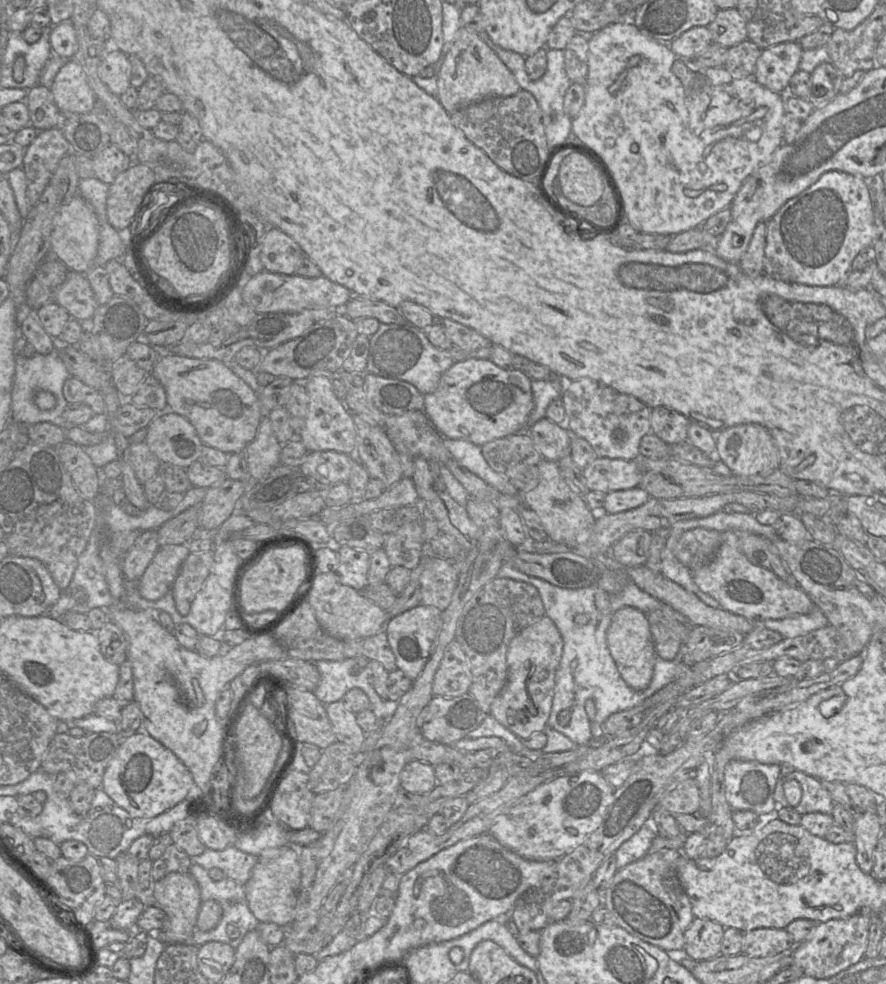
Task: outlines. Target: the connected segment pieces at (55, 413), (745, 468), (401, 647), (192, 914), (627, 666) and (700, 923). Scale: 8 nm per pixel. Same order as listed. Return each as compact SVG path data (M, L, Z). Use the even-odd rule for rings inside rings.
M54 348L49 354L36 353L31 358L19 356L16 361L14 382L12 388L11 417L13 422L21 425L34 425L48 422L67 430L73 425L69 425L63 418L63 412L68 402L63 395L63 385L70 376L67 368L59 356L58 349ZM37 390L47 390L56 397L56 406L52 410L42 411L34 402L34 394Z
M756 423L738 424L728 427L716 436L716 452L732 475L752 476L769 473L779 468L779 453L769 431Z
M419 604L401 614L390 617L385 628L388 642L396 659L396 666L414 681L430 659L441 628L441 611L434 606Z
M172 872L154 883L152 903L162 909L166 915L160 933L155 936L164 944L184 944L196 928L198 913L202 904L200 890L193 876L187 873Z
M633 607L617 610L611 619L606 640L610 654L626 684L634 690L646 689L653 677L656 652L646 615Z
M694 917L684 932L683 952L695 961L703 961L720 955L725 928L709 919Z

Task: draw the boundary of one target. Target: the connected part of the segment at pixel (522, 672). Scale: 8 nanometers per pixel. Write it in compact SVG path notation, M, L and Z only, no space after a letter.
M546 615L524 628L509 643L507 650L507 681L490 707L490 714L505 728L525 741L533 733L542 732L550 715L555 675L563 652L563 639L554 622Z

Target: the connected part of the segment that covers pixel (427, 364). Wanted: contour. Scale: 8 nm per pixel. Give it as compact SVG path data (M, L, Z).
M381 323L369 340L366 372L384 378L406 381L416 387L422 395L435 391L442 374L454 363L448 350L436 348L428 340L425 331L411 323Z

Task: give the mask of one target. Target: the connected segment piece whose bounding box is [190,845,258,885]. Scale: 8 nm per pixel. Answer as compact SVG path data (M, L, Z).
M233 845L220 851L206 849L201 855L190 858L192 864L197 863L205 870L221 869L225 877L241 885L245 885L249 880L251 870L258 860L258 856L245 853Z

